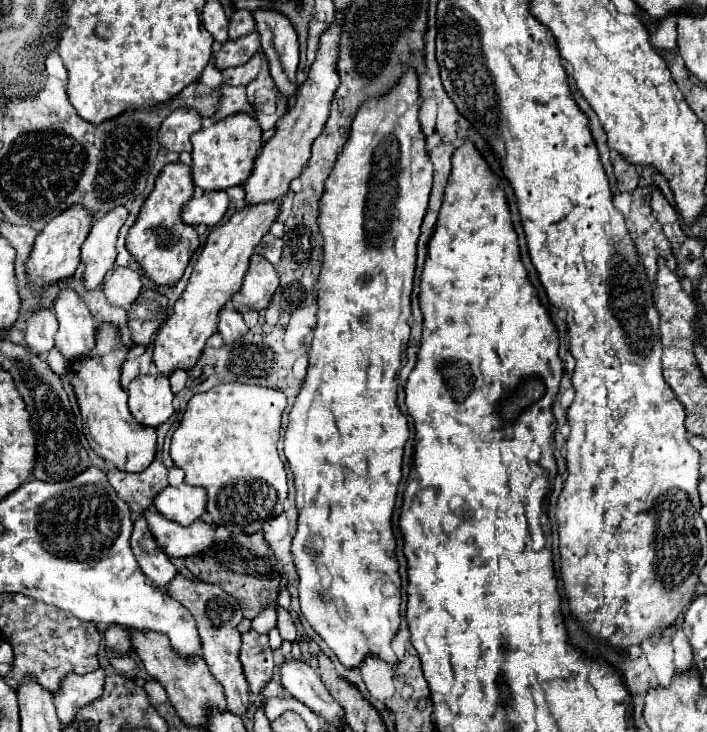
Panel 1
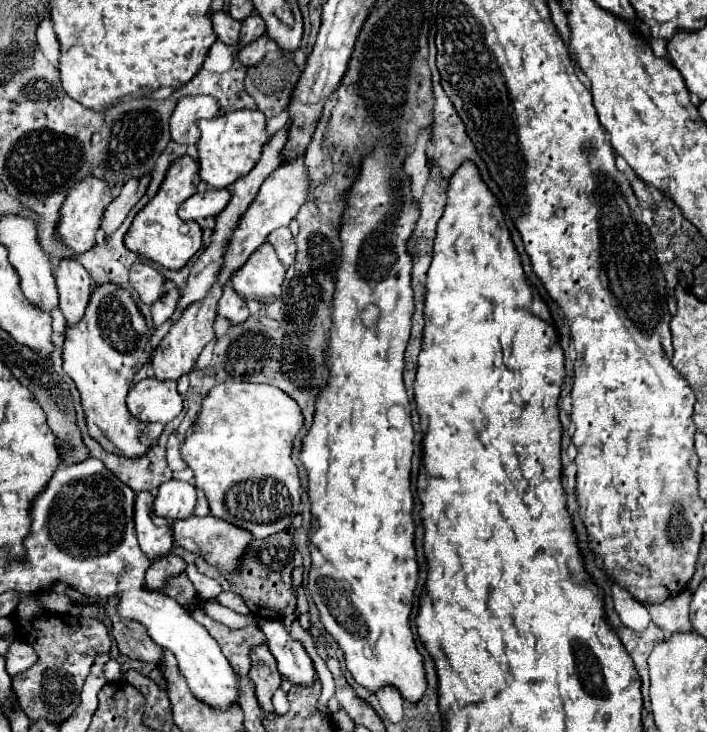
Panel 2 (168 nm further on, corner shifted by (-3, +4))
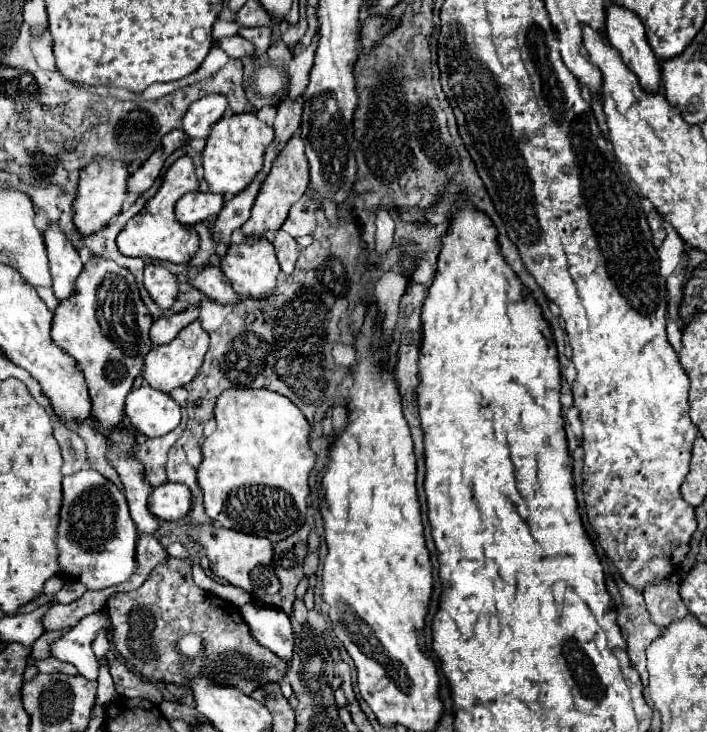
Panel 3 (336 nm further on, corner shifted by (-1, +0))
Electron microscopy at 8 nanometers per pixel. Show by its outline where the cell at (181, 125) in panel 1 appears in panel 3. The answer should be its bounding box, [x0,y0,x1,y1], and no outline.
[181,95,227,139]

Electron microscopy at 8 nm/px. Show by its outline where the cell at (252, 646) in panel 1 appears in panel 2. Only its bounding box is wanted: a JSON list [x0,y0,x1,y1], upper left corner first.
[249,643,281,713]

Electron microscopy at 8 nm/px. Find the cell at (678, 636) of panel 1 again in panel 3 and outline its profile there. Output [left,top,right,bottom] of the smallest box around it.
[643,575,689,627]

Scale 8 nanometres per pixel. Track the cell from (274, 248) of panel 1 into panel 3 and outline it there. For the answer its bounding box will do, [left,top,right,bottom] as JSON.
[273,231,299,275]

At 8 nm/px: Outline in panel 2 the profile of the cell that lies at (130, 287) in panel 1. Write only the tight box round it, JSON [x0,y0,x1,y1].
[131,263,165,303]

